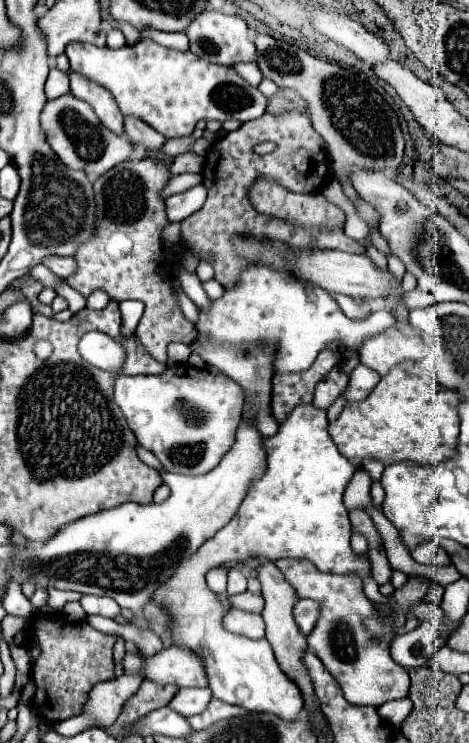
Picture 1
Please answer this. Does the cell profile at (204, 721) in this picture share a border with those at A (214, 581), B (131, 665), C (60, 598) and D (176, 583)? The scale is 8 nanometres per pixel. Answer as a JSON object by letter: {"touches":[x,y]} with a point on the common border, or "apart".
{"A":"apart","B":"apart","C":"apart","D":{"touches":[231,703]}}

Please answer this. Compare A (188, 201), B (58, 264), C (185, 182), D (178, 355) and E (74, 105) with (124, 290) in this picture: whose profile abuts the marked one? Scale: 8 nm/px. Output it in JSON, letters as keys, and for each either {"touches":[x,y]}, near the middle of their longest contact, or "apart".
{"A":{"touches":[165,212]},"B":{"touches":[75,269]},"C":{"touches":[163,189]},"D":{"touches":[171,343]},"E":{"touches":[115,165]}}

